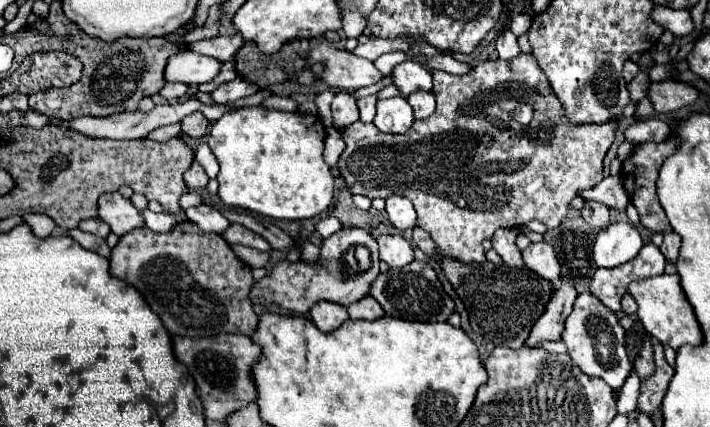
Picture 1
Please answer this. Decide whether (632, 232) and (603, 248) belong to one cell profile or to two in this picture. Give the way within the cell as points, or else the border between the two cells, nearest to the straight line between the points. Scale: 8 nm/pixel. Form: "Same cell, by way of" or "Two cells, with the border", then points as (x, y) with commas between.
Same cell, by way of (632, 238), (620, 236)

